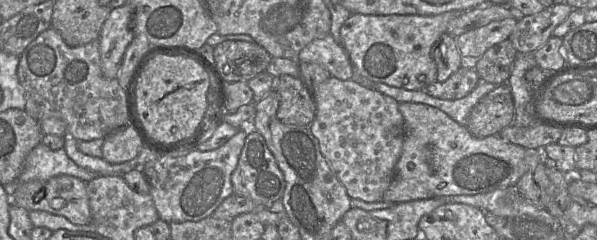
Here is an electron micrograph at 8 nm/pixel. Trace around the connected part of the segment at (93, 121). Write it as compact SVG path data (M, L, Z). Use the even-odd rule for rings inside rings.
M53 27L40 33L19 56L17 67L19 83L24 90L25 110L34 119L55 117L66 124L66 132L78 141L105 138L117 129L128 125L129 106L124 90L117 78L109 79L102 73L99 40L70 47Z

